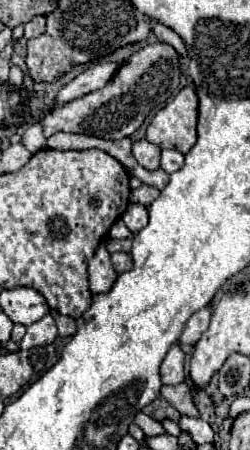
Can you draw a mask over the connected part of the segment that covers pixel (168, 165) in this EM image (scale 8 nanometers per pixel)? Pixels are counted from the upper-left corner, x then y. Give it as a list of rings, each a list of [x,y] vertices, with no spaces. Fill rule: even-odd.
[[[163,150],[161,152],[161,168],[165,172],[175,172],[183,166],[183,154],[179,150]]]

